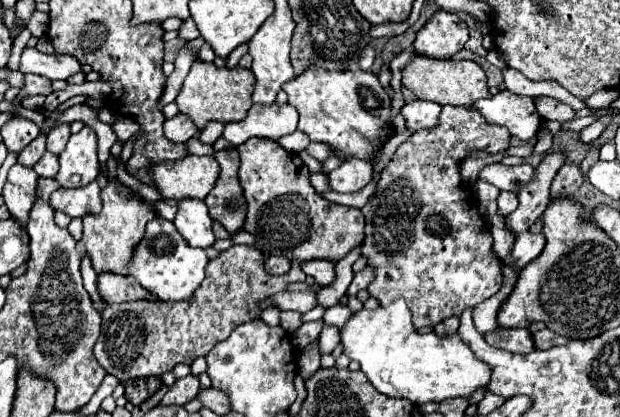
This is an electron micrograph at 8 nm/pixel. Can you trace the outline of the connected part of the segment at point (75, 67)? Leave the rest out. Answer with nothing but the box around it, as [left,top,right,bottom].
[21,49,81,79]

